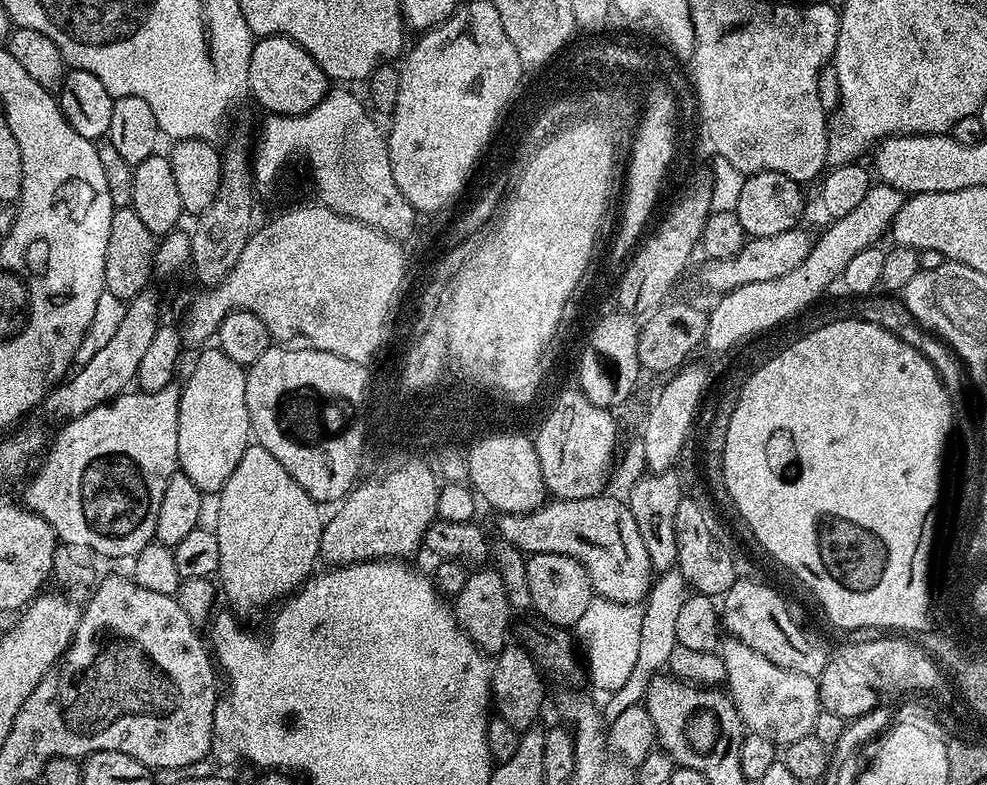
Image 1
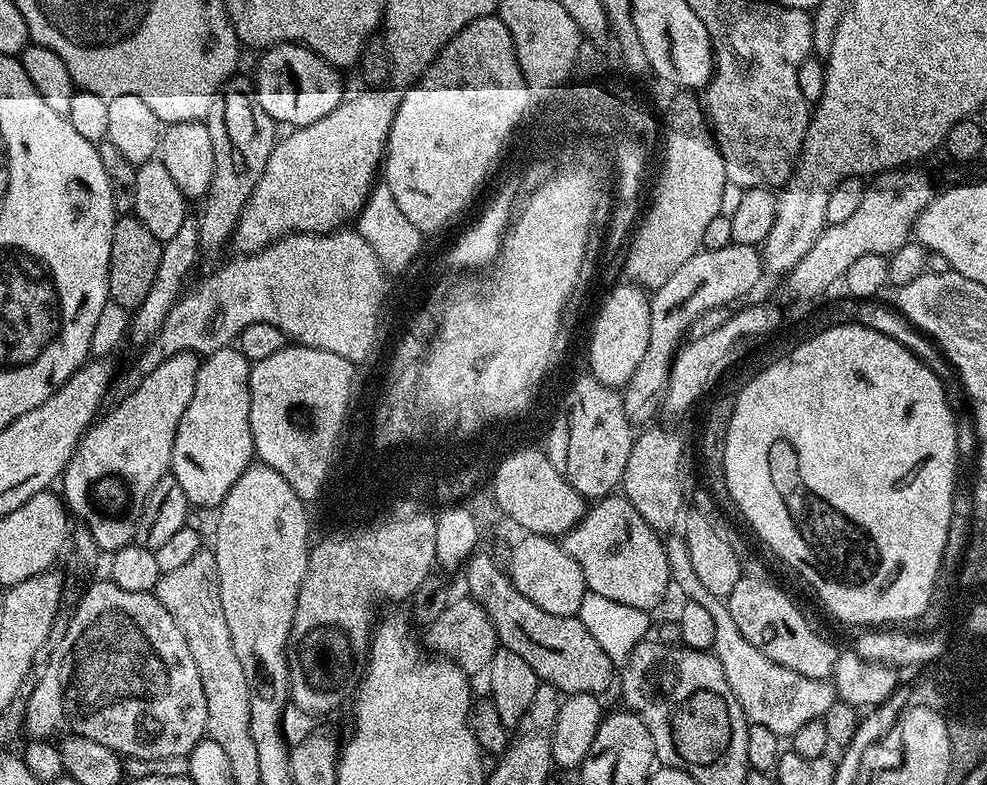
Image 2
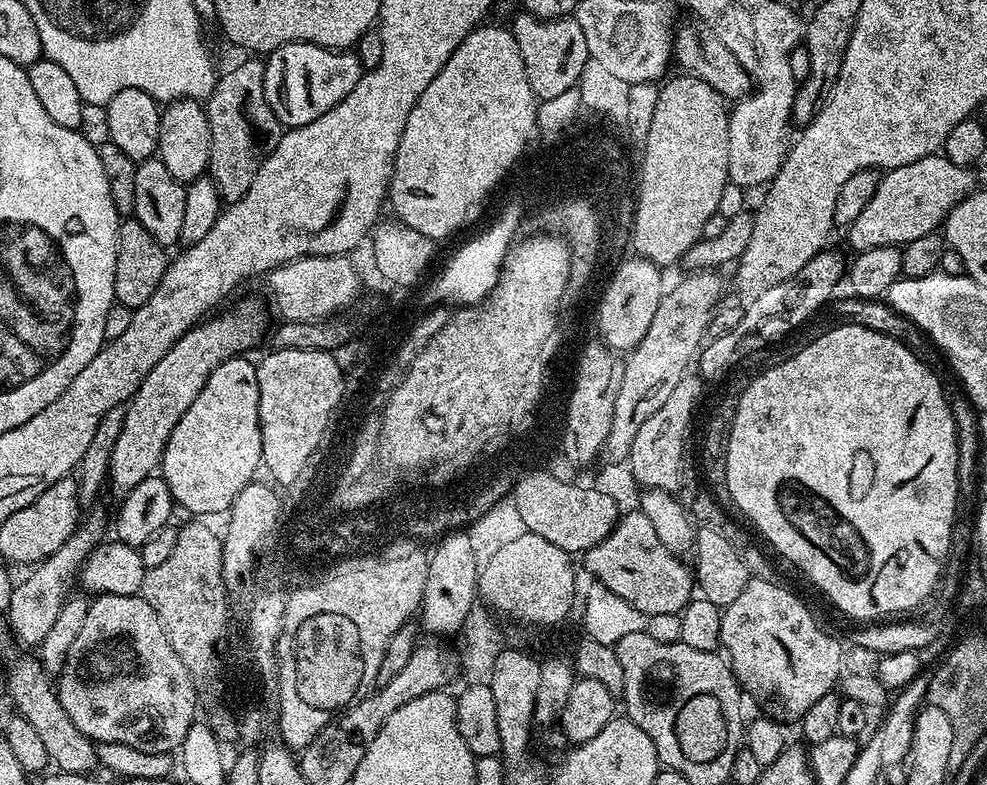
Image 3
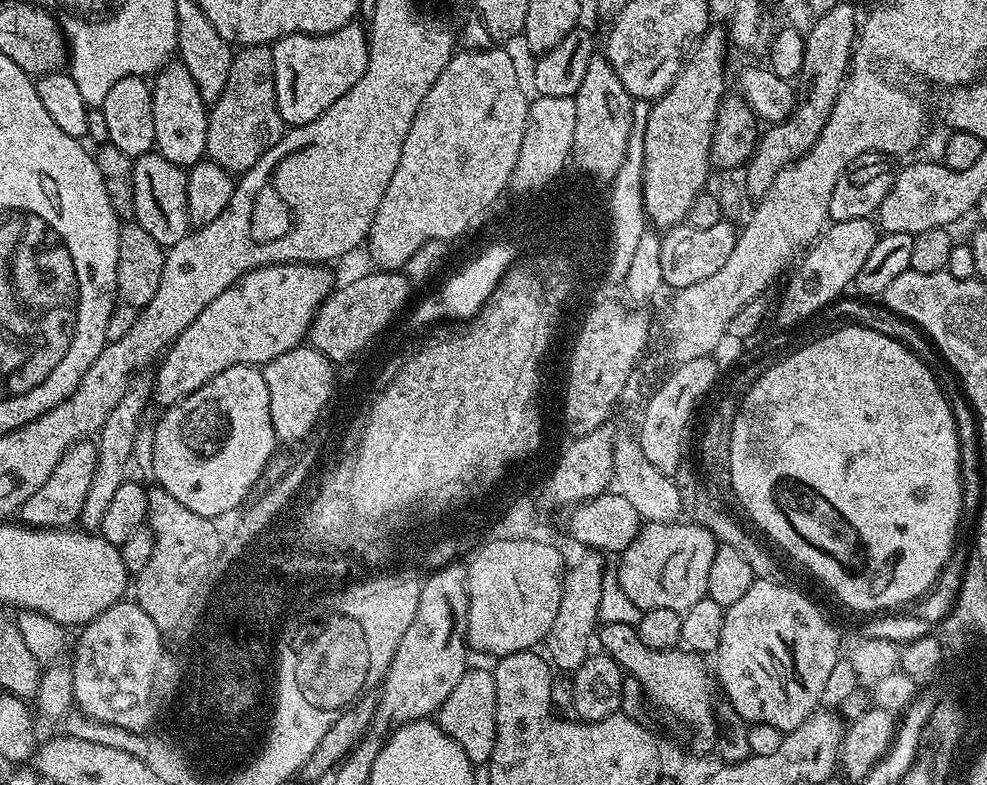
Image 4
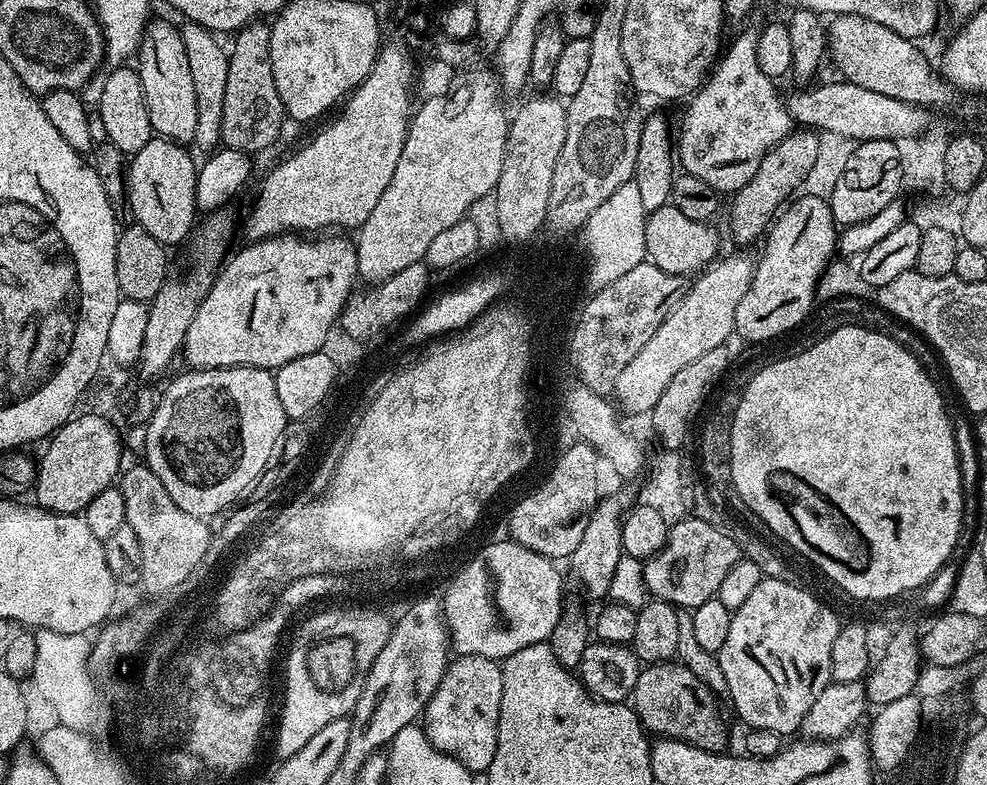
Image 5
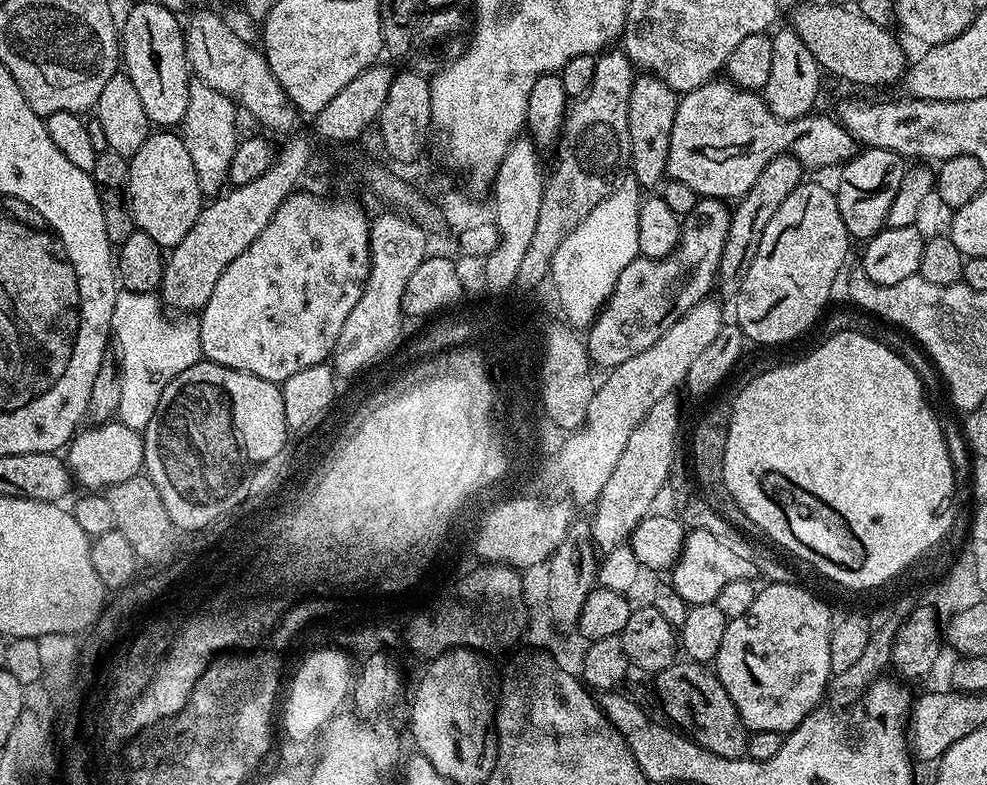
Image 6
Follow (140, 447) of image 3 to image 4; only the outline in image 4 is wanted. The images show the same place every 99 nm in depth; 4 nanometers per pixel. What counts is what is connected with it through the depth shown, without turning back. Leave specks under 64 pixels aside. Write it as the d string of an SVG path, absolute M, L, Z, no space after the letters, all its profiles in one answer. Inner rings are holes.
M271 264L265 268L255 268L243 276L239 282L232 284L182 334L173 340L163 353L154 375L154 400L160 406L176 404L185 400L194 390L198 390L210 378L222 374L222 370L230 370L230 366L250 364L263 366L278 358L278 354L286 354L290 350L301 347L308 340L308 331L312 328L312 319L325 299L334 291L331 267L324 264Z

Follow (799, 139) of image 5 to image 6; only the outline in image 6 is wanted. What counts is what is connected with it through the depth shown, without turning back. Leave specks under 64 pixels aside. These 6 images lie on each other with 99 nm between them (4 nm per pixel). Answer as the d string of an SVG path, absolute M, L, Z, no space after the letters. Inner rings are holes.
M790 155L779 156L770 162L766 162L766 170L758 174L758 179L746 194L735 201L731 209L730 230L726 234L726 246L722 246L722 262L718 273L718 288L728 295L728 298L735 297L740 290L740 283L750 270L750 262L754 262L754 254L758 254L758 242L762 242L762 230L766 230L770 218L778 211L778 206L794 194L796 187L805 179L806 169Z

